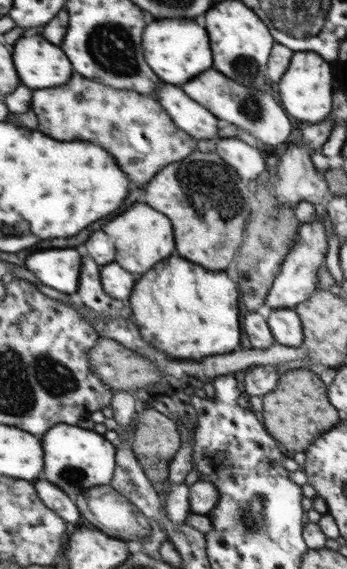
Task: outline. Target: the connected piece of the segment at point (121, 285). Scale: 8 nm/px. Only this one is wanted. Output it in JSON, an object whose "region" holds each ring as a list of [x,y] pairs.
{"region":[[[115,261],[107,265],[101,265],[100,268],[100,279],[103,291],[110,298],[127,301],[134,285],[137,283],[138,277],[123,270],[120,264]]]}

